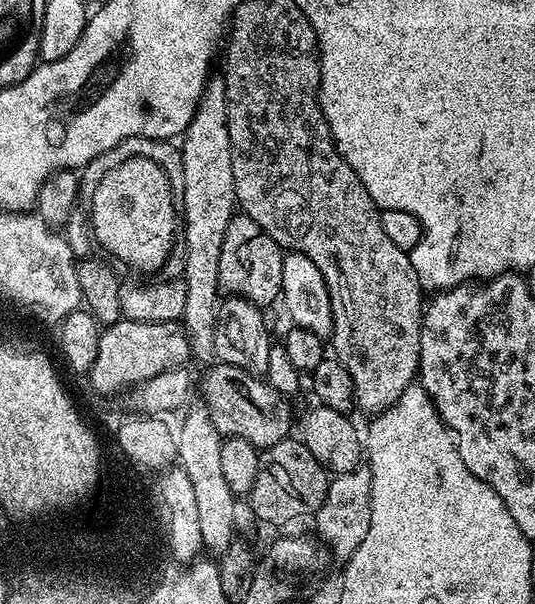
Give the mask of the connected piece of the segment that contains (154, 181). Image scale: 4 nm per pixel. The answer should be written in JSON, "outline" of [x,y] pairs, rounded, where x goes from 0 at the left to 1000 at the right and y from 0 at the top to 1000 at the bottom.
{"outline":[[[275,257],[230,263],[178,310],[178,323],[164,339],[174,397],[206,419],[202,424],[213,434],[228,432],[264,452],[292,454],[318,430],[331,351],[327,306],[297,270]]]}

